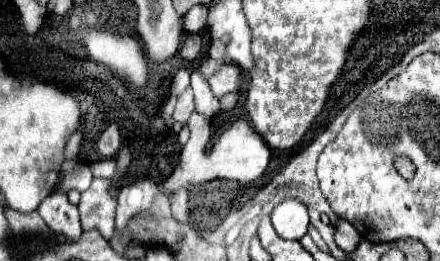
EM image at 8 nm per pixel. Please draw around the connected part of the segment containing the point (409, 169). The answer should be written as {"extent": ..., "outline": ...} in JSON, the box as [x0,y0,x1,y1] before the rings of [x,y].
{"extent":[394,156,415,180],"outline":[[[397,156],[394,161],[395,168],[406,180],[411,180],[415,174],[415,166],[405,156]]]}

